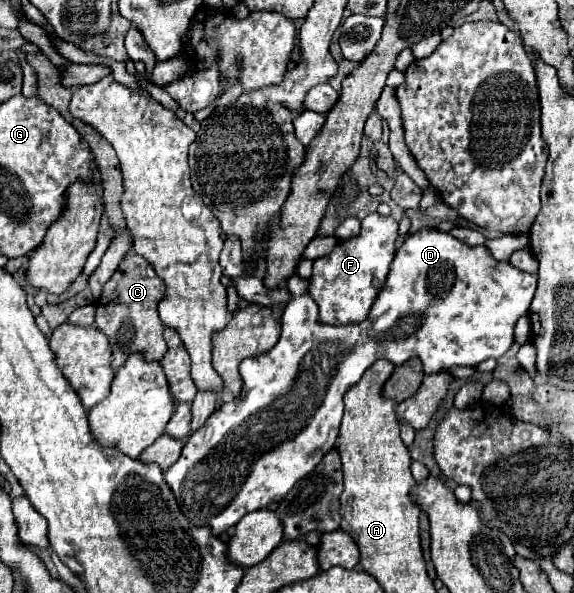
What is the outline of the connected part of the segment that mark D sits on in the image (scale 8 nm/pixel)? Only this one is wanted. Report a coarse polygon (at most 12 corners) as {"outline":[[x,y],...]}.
{"outline":[[423,228],[365,322],[289,276],[279,342],[165,472],[215,536],[335,446],[379,358],[501,358],[537,276]]}

